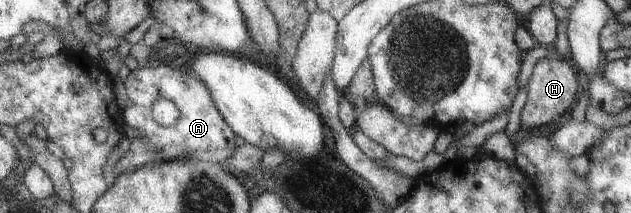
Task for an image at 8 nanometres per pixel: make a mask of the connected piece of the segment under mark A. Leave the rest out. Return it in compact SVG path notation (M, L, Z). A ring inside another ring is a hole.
M161 65L156 68L137 68L131 70L124 81L130 105L126 108L126 120L132 129L145 132L141 139L146 139L151 147L162 149L165 146L178 144L188 152L196 150L220 150L221 148L236 148L234 145L235 132L225 121L220 109L210 96L206 85L191 72L174 70ZM160 99L170 99L180 111L177 121L169 127L160 126L151 118L150 108Z

